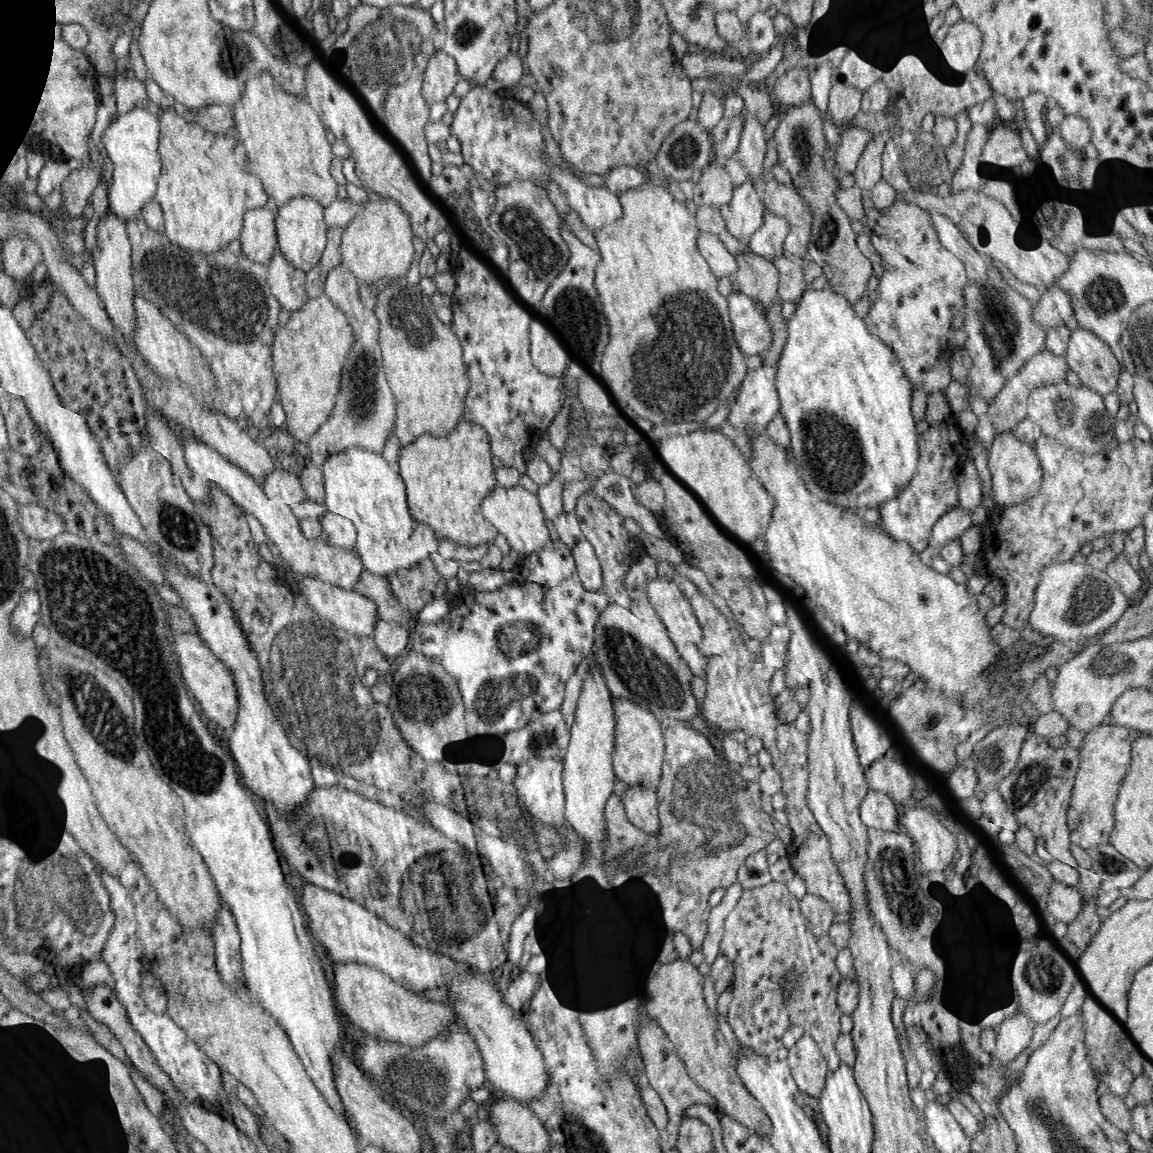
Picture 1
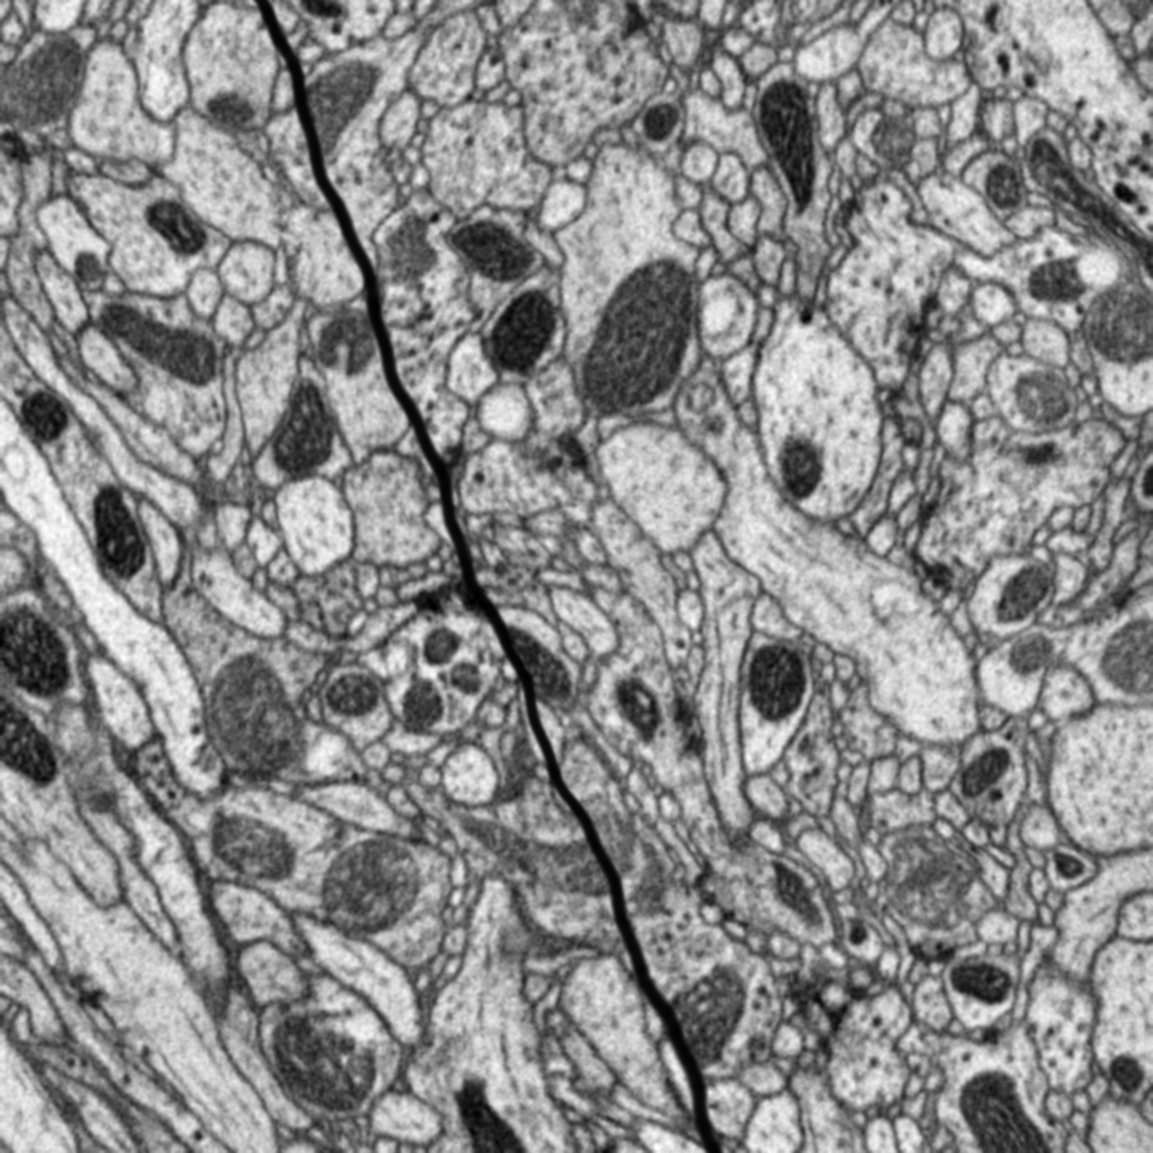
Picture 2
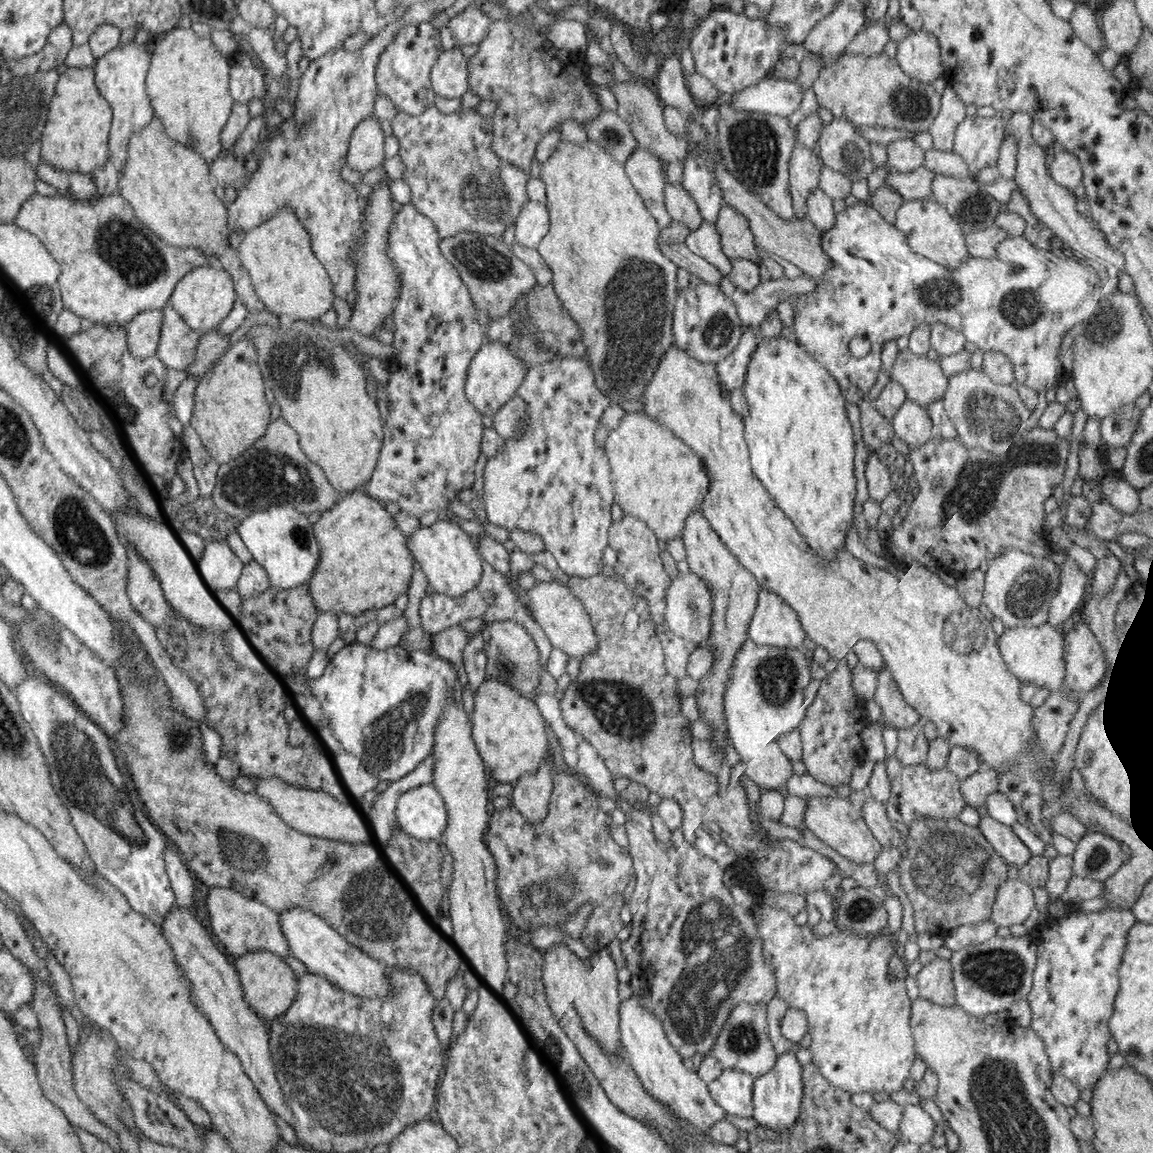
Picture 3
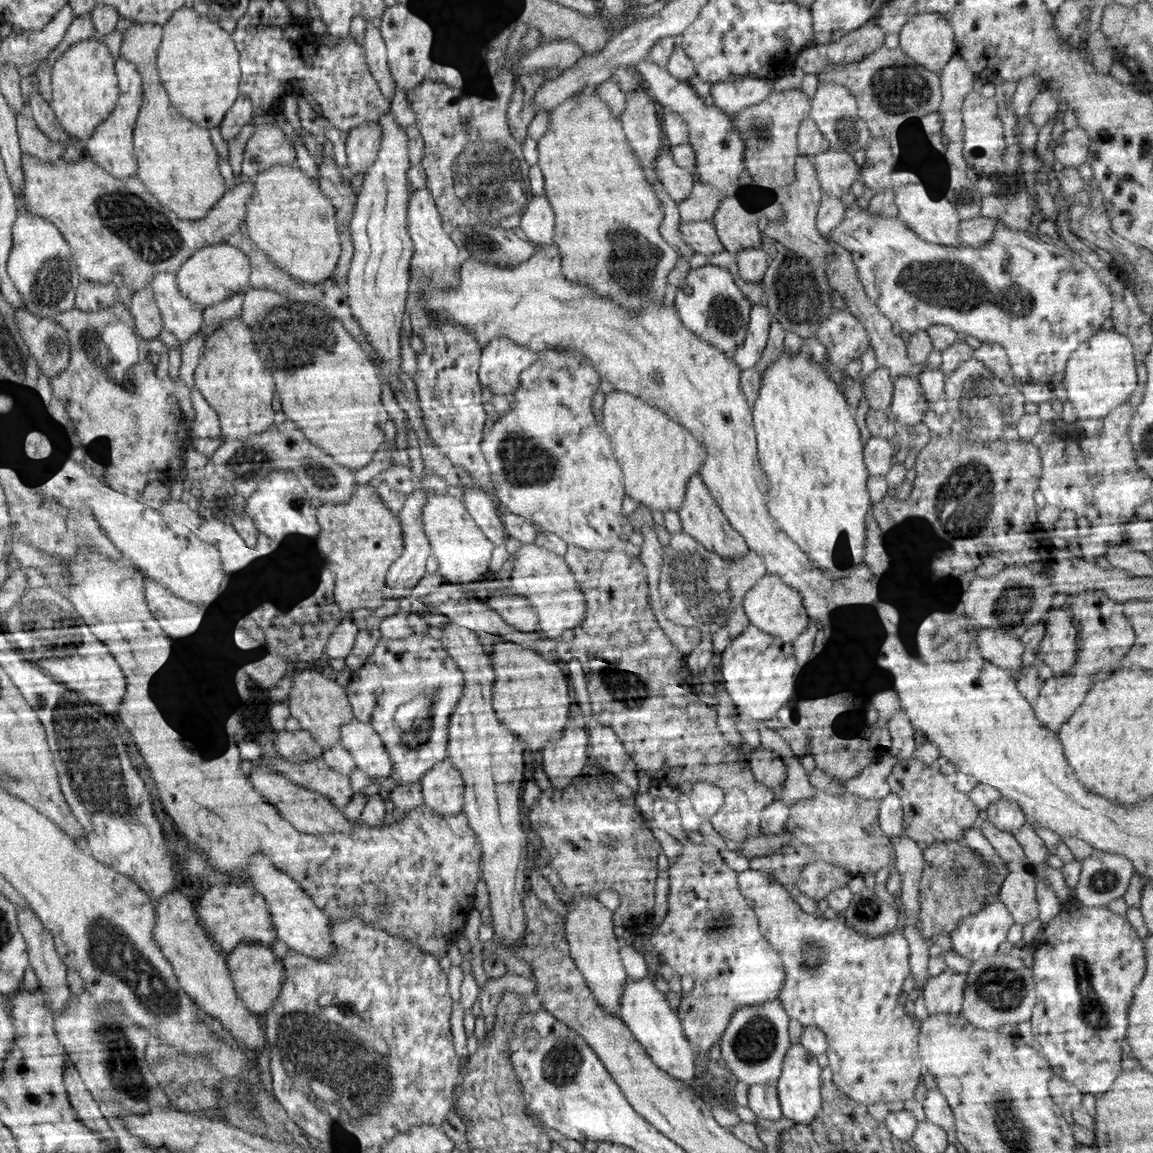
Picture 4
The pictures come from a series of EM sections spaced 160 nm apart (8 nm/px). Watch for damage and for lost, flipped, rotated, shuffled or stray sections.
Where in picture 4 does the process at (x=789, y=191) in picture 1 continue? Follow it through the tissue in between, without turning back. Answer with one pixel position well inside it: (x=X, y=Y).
(x=735, y=222)

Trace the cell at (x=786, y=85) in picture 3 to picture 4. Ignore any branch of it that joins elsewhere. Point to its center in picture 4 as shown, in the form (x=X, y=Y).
(x=733, y=95)

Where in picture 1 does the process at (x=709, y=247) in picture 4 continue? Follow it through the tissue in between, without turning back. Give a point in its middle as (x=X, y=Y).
(x=768, y=242)

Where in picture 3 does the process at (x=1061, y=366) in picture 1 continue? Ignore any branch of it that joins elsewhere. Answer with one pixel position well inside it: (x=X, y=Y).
(x=924, y=381)

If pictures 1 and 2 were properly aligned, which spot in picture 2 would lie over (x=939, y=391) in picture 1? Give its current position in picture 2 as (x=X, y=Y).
(x=898, y=373)

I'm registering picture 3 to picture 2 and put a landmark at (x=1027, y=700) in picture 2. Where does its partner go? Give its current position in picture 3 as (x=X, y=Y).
(x=1057, y=686)

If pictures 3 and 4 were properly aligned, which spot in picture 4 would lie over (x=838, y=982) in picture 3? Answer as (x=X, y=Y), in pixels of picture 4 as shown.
(x=850, y=990)

